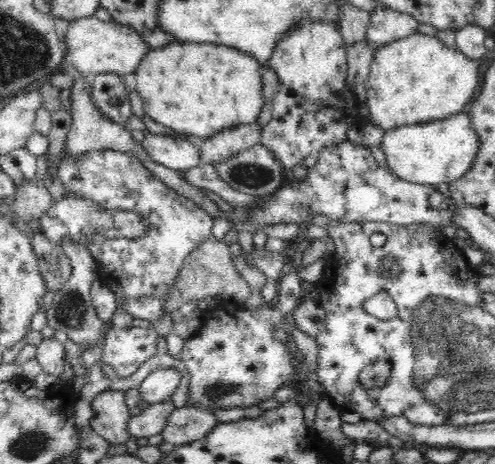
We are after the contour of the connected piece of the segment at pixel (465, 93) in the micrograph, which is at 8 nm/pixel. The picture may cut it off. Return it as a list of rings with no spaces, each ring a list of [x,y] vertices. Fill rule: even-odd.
[[[414,33],[400,40],[395,40],[390,42],[390,44],[382,46],[380,49],[377,49],[374,56],[374,60],[371,64],[370,75],[368,76],[368,81],[366,84],[366,93],[368,98],[366,98],[365,103],[368,104],[368,111],[370,111],[370,119],[372,123],[376,126],[379,126],[383,131],[389,132],[393,129],[399,128],[401,125],[414,125],[415,123],[428,123],[438,120],[443,120],[453,115],[462,112],[466,108],[466,103],[472,101],[474,94],[476,94],[476,87],[478,84],[479,63],[476,63],[474,60],[469,60],[462,52],[459,52],[458,49],[452,49],[446,47],[444,43],[440,43],[436,35],[429,36],[422,33]]]

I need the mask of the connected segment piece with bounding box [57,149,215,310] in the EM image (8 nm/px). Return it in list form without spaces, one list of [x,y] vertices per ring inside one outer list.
[[[116,149],[95,150],[72,157],[63,154],[63,159],[57,164],[58,183],[66,189],[66,195],[76,195],[80,199],[97,204],[100,210],[134,211],[144,217],[146,232],[136,239],[108,239],[96,235],[87,248],[95,258],[99,269],[99,279],[110,287],[116,295],[118,310],[125,308],[124,298],[140,298],[140,296],[156,296],[166,298],[168,290],[176,282],[180,274],[184,259],[204,240],[212,237],[212,223],[214,217],[194,202],[184,199],[172,188],[144,166],[138,157]]]

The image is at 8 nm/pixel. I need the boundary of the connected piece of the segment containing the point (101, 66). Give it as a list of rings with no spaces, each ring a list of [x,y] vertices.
[[[95,16],[69,21],[62,42],[69,52],[65,52],[61,68],[91,79],[98,74],[110,73],[123,77],[134,73],[151,52],[151,46],[144,41],[144,37],[129,25],[120,25],[112,20],[105,22]]]

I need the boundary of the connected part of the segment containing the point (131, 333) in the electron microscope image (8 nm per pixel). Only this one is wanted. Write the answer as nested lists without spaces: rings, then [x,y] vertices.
[[[112,320],[106,322],[111,327],[104,336],[101,362],[114,367],[119,378],[132,376],[140,364],[156,354],[158,333],[154,328],[135,328],[127,330],[114,328]]]

